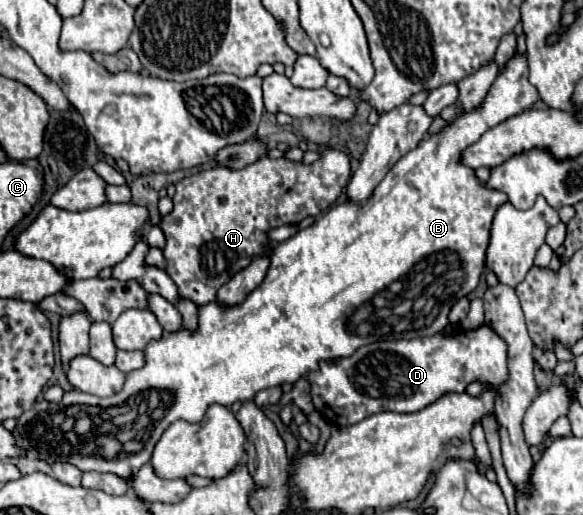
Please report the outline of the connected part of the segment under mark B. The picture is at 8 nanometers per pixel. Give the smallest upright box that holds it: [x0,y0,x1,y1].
[17,53,539,483]

